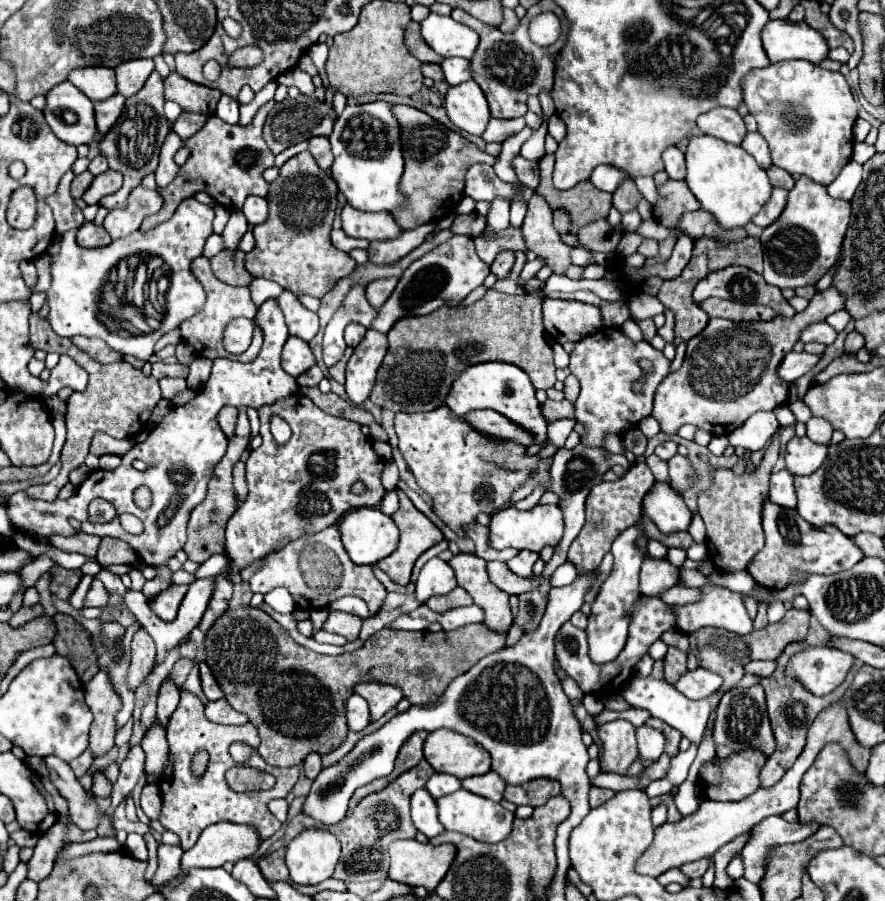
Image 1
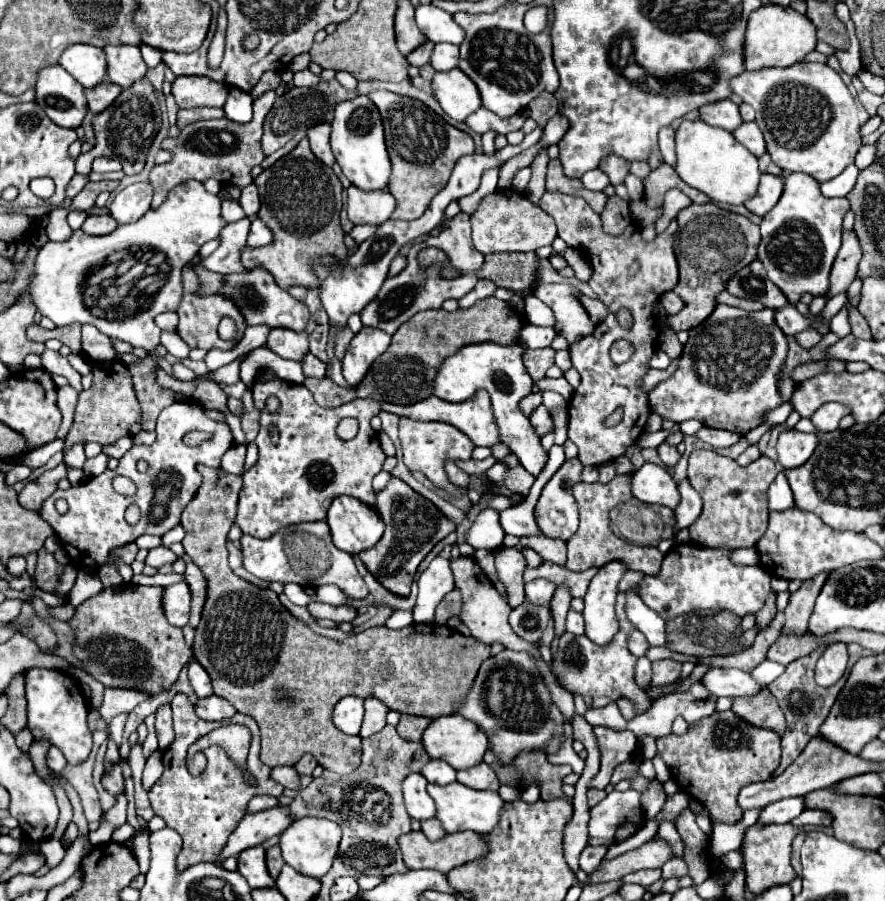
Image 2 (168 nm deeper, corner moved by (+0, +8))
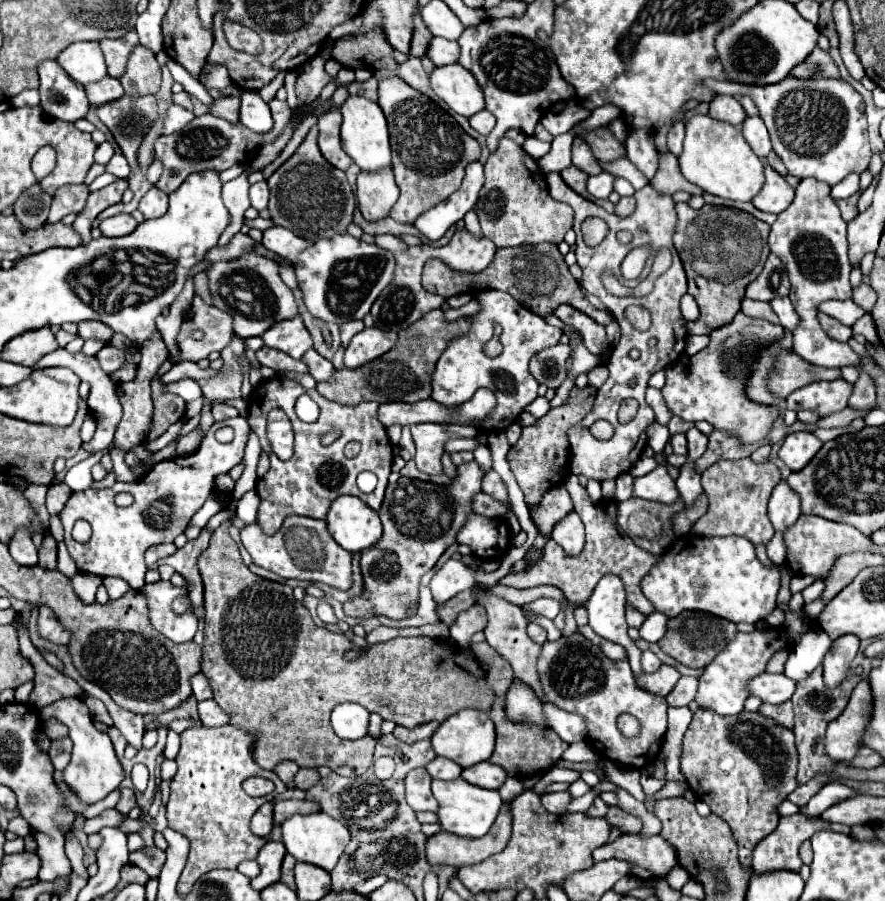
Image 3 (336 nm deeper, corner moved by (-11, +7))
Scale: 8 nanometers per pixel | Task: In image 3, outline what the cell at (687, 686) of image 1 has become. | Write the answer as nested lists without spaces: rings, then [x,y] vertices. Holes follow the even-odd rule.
[[[762,673],[754,677],[748,685],[750,693],[760,697],[764,703],[784,703],[790,701],[794,695],[796,681],[788,679],[786,675],[772,675],[772,673]]]

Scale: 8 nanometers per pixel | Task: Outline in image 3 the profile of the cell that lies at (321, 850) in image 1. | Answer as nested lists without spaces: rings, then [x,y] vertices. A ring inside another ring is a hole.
[[[324,811],[310,813],[310,815],[292,815],[282,823],[282,841],[286,845],[286,851],[296,859],[304,863],[314,863],[326,871],[332,871],[338,863],[340,855],[344,853],[344,847],[350,841],[350,831],[344,823],[338,823]]]

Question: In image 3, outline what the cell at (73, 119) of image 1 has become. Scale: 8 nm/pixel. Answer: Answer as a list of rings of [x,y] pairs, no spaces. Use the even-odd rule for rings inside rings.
[[[56,61],[38,63],[40,77],[40,105],[42,109],[62,121],[78,121],[88,113],[88,99],[82,85],[78,85]]]

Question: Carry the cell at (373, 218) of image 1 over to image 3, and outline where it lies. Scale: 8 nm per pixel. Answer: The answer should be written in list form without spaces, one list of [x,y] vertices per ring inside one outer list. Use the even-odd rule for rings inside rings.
[[[386,167],[386,171],[360,171],[358,173],[358,189],[356,189],[356,201],[358,207],[368,221],[378,221],[388,217],[390,209],[398,201],[398,187],[394,183],[392,167]]]

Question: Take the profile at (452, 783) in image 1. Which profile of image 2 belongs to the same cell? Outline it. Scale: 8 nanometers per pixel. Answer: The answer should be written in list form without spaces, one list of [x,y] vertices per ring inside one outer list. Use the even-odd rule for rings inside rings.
[[[431,760],[423,766],[421,774],[431,782],[431,784],[439,784],[439,786],[445,786],[445,784],[451,784],[457,780],[455,776],[455,770],[443,762],[443,760]]]

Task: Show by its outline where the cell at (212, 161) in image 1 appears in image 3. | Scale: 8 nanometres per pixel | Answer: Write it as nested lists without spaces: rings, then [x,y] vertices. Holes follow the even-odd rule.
[[[272,99],[270,101],[270,111],[272,111],[272,117],[274,117],[274,127],[272,127],[272,131],[268,131],[264,135],[242,127],[242,123],[234,125],[234,123],[230,123],[226,119],[220,119],[220,117],[214,117],[210,113],[202,115],[202,117],[196,117],[182,131],[178,131],[174,135],[162,135],[154,145],[154,159],[158,159],[162,163],[162,167],[164,167],[156,187],[162,189],[164,193],[172,193],[192,173],[208,171],[208,169],[224,171],[224,169],[232,167],[234,163],[250,165],[254,161],[254,157],[260,153],[262,145],[274,141],[282,133],[282,129],[286,127],[286,123],[292,117],[292,111],[288,109],[286,101]]]

